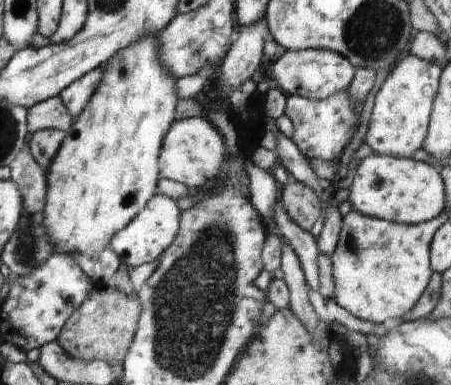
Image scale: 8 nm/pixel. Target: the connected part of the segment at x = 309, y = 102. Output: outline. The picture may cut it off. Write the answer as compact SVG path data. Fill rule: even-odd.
M339 92L325 99L309 99L300 95L286 95L286 97L285 113L293 123L292 140L299 151L308 160L333 161L333 157L337 157L345 149L345 145L349 143L349 139L355 131L355 125L357 125L357 117L353 113L353 105L349 101L349 95Z

